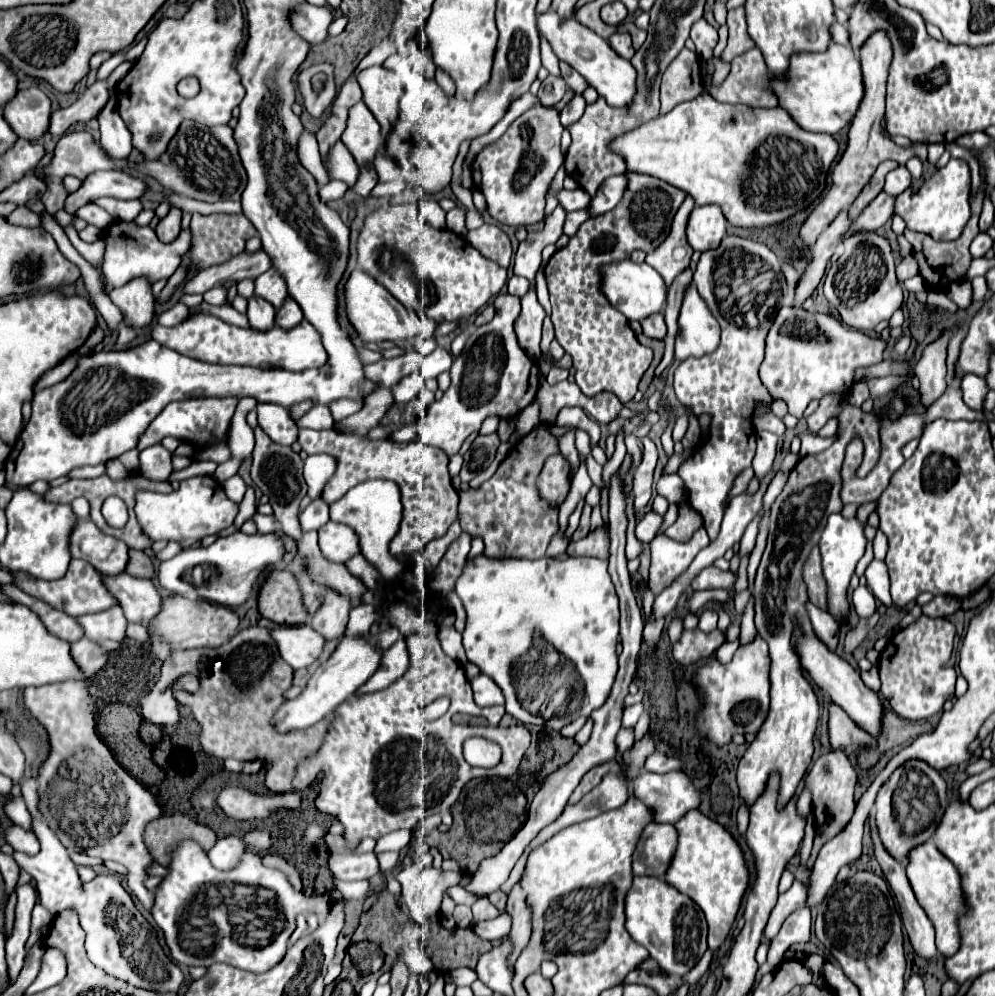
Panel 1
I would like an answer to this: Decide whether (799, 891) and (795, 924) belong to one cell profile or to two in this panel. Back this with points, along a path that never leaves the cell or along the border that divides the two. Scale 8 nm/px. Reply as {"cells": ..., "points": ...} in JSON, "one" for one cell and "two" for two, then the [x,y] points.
{"cells":"two","points":[[771,941],[779,933],[786,917],[806,906]]}

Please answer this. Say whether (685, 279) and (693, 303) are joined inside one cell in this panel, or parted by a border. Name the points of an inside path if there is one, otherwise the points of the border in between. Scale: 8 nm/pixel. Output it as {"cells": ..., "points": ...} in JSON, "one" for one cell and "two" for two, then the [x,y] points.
{"cells":"two","points":[[675,359],[675,340],[679,333],[678,319],[680,309],[682,308],[683,294],[686,294],[687,288],[691,284],[693,284]]}

